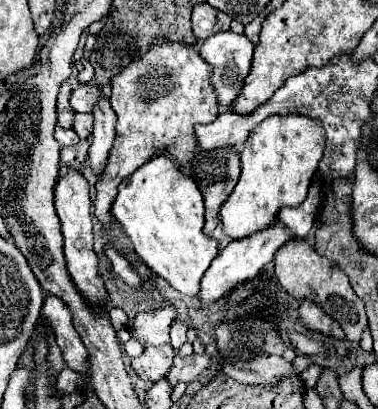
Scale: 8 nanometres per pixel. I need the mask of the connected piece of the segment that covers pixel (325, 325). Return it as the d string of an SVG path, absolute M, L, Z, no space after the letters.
M305 299L301 303L301 319L303 319L303 325L307 329L321 331L323 335L329 335L329 337L335 337L335 339L345 339L341 327L321 309L319 303L315 303L311 299Z

